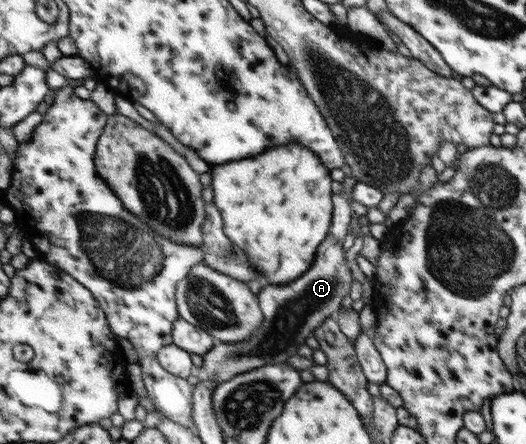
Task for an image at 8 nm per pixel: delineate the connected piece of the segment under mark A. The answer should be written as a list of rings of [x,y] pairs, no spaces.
[[[327,236],[319,246],[317,246],[316,254],[314,255],[314,260],[312,261],[312,265],[309,266],[309,270],[305,271],[305,274],[302,274],[301,277],[296,278],[296,280],[293,280],[291,282],[287,282],[287,285],[273,285],[273,286],[265,286],[265,290],[260,293],[258,296],[258,299],[260,300],[260,307],[262,308],[264,315],[265,315],[265,322],[264,326],[260,328],[256,334],[257,338],[253,338],[253,336],[246,340],[245,342],[217,342],[216,345],[209,351],[207,351],[207,354],[205,354],[205,357],[202,358],[203,365],[199,369],[195,369],[195,374],[199,380],[198,383],[201,381],[217,381],[219,384],[227,382],[228,380],[231,380],[232,378],[235,378],[237,375],[243,375],[244,373],[250,372],[251,370],[254,370],[255,368],[261,368],[263,366],[266,366],[267,364],[271,365],[273,362],[285,362],[287,359],[289,359],[291,356],[294,356],[300,351],[300,347],[304,345],[304,340],[307,338],[307,336],[310,336],[312,332],[316,329],[316,326],[319,326],[323,320],[325,320],[327,317],[334,316],[341,306],[341,301],[343,298],[345,298],[347,295],[349,295],[349,287],[351,286],[351,282],[353,282],[353,278],[351,277],[351,272],[349,269],[347,269],[347,266],[345,266],[345,260],[343,260],[343,248],[341,248],[341,242],[337,242],[333,236]]]

